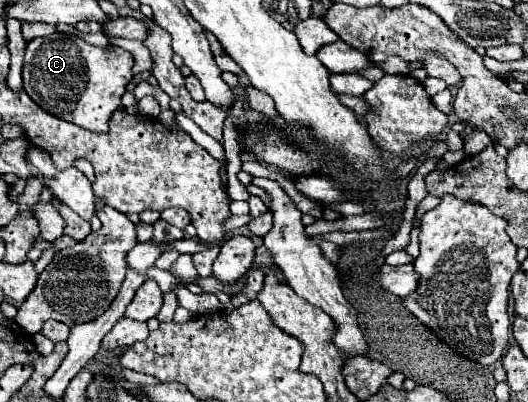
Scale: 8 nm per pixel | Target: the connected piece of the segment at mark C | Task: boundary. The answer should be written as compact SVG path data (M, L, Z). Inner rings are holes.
M52 33L32 39L26 47L22 79L24 91L44 111L94 133L106 133L112 113L120 107L126 85L132 81L134 59L120 47L100 49L76 35Z

